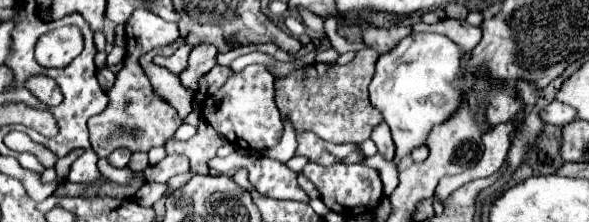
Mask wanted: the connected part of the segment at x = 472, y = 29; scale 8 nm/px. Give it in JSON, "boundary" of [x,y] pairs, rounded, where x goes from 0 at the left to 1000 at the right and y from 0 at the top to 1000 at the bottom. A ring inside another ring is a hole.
{"boundary":[[[749,90],[742,108],[705,108],[698,117],[701,144],[742,144],[742,153],[752,153],[759,171],[766,171],[779,216],[783,234],[800,234],[813,180],[817,180],[817,126],[813,117],[800,117],[796,99],[789,90]]]}

